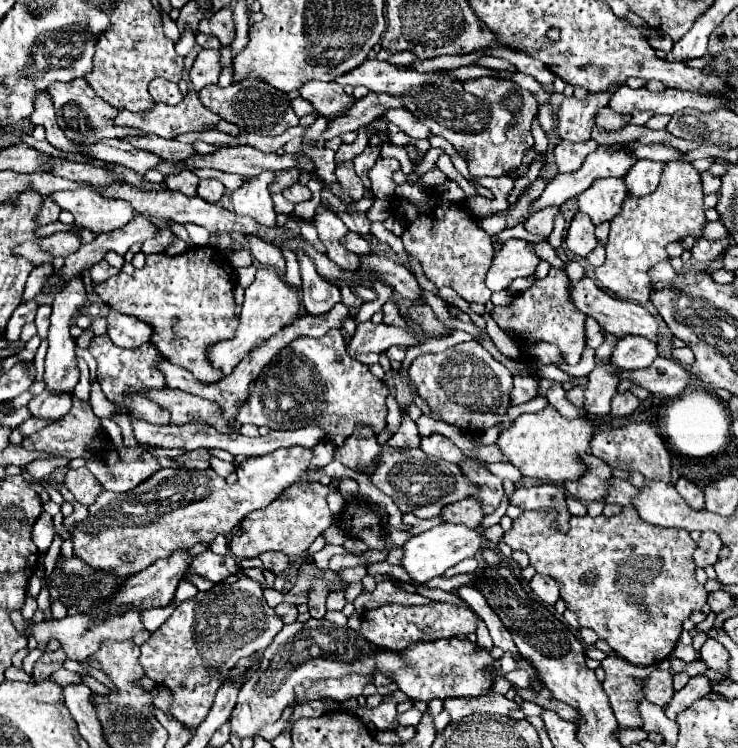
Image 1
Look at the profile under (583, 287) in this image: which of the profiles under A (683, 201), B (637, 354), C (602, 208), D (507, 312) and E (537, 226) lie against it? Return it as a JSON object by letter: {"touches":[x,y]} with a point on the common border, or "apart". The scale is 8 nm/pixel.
{"A":{"touches":[613,294]},"B":{"touches":[638,335]},"C":"apart","D":{"touches":[572,302]},"E":"apart"}

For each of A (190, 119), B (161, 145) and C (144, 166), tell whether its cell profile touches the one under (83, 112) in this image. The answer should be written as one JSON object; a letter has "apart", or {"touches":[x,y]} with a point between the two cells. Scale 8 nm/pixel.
{"A":{"touches":[127,125]},"B":{"touches":[134,136]},"C":{"touches":[102,140]}}

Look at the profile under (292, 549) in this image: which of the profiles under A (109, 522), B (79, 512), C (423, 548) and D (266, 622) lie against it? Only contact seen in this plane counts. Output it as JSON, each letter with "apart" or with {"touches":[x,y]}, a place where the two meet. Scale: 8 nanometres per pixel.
{"A":{"touches":[268,504]},"B":"apart","C":"apart","D":"apart"}

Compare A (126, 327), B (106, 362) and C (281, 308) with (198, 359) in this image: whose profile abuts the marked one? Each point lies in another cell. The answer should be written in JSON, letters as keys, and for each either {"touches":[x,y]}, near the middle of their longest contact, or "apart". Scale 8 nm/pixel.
{"A":{"touches":[136,319]},"B":{"touches":[158,350]},"C":{"touches":[215,343]}}

